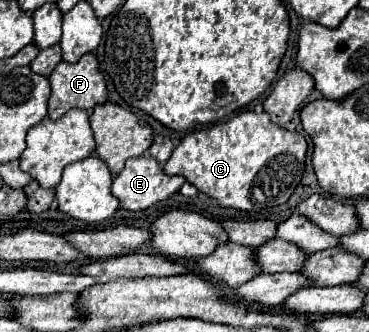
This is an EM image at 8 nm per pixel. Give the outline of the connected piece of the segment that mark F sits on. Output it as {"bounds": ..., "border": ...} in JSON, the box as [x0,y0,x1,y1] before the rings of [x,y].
{"bounds":[48,54,108,120],"border":[[[84,54],[76,64],[68,64],[68,62],[60,62],[54,72],[48,76],[52,94],[48,100],[48,116],[52,120],[60,118],[64,112],[68,112],[70,108],[82,108],[82,110],[90,110],[96,104],[104,104],[108,100],[108,92],[106,92],[106,80],[98,68],[98,60],[94,54]]]}

